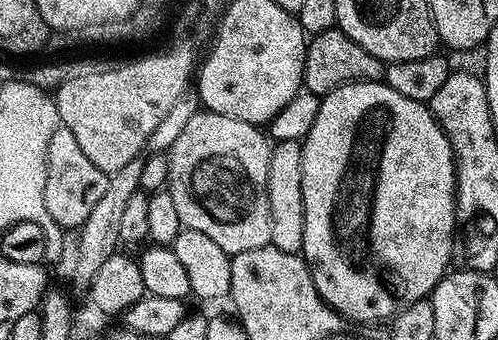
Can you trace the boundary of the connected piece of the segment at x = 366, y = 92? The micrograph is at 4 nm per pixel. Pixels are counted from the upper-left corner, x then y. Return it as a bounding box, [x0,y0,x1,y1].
[301,81,456,323]

